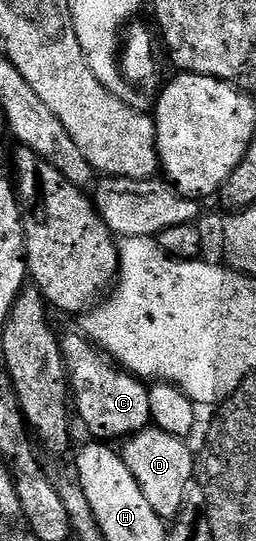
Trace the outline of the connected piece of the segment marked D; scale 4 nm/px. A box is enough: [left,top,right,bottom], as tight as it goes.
[120,426,196,522]

